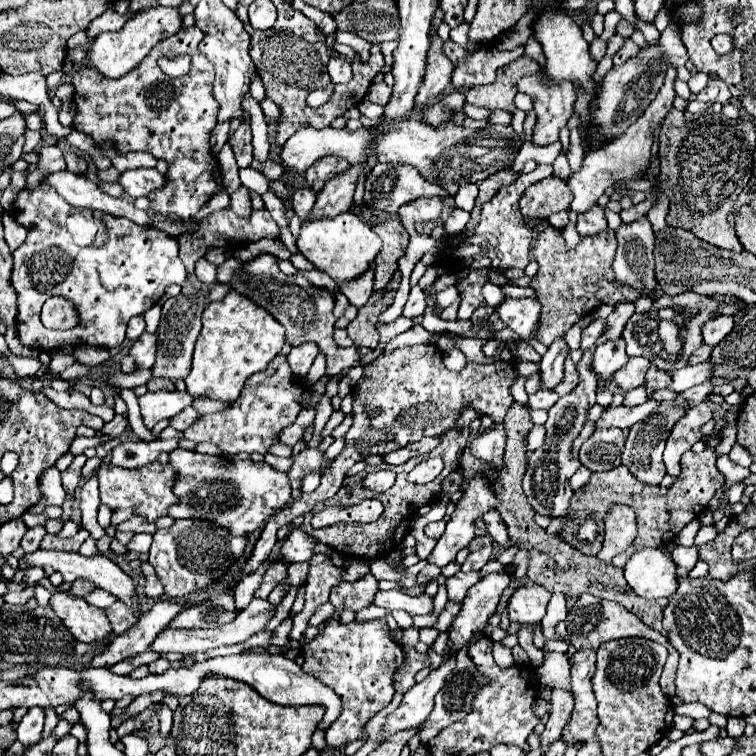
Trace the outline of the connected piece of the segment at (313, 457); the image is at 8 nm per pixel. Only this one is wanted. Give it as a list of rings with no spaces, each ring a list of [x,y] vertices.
[[[304,448],[300,454],[292,454],[290,474],[292,478],[304,478],[306,474],[318,470],[322,464],[322,452],[316,448]]]

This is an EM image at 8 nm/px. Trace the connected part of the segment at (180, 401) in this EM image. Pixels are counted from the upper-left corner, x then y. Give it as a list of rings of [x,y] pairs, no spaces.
[[[162,388],[158,392],[148,392],[140,396],[138,404],[140,404],[144,424],[152,428],[156,422],[164,418],[174,418],[178,412],[188,408],[192,404],[192,396],[188,392]]]

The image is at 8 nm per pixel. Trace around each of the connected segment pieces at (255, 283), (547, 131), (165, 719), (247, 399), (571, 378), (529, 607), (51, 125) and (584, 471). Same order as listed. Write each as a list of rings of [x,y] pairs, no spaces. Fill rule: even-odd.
[[[260,254],[250,262],[240,262],[238,258],[228,258],[224,264],[218,266],[218,282],[228,284],[230,290],[240,292],[242,296],[250,298],[258,306],[262,306],[266,312],[270,312],[286,330],[286,342],[288,346],[300,346],[306,342],[314,342],[320,352],[326,356],[326,376],[334,378],[344,368],[356,366],[360,356],[356,354],[356,348],[342,348],[334,342],[334,302],[336,298],[312,286],[304,276],[300,274],[284,274],[278,268],[278,260],[270,254]]]
[[[538,72],[534,76],[520,78],[518,92],[524,92],[532,98],[538,124],[532,134],[532,144],[548,146],[558,140],[560,130],[566,126],[568,118],[574,112],[576,92],[572,82],[550,82],[544,84],[544,74]]]
[[[163,705],[158,713],[158,719],[161,735],[168,735],[173,723],[173,711],[166,705]]]
[[[276,356],[270,362],[268,370],[256,372],[248,380],[240,398],[232,402],[232,408],[200,418],[186,430],[186,438],[196,444],[208,440],[216,444],[222,450],[222,454],[236,454],[236,452],[266,454],[268,448],[276,442],[276,434],[296,420],[298,412],[302,410],[296,398],[302,396],[304,392],[306,388],[302,386],[300,380],[292,376],[286,356]]]
[[[568,358],[568,360],[566,360],[566,374],[564,374],[564,380],[562,380],[556,388],[552,388],[552,392],[556,392],[558,396],[566,396],[566,394],[570,394],[570,392],[576,388],[576,384],[578,384],[576,364],[572,364],[572,360]]]
[[[526,582],[514,590],[508,600],[508,618],[518,624],[536,624],[546,614],[546,604],[552,594],[534,582]]]
[[[44,108],[44,130],[56,138],[64,138],[70,130],[74,130],[74,126],[70,128],[64,128],[60,122],[58,122],[58,112],[54,108]]]
[[[580,466],[578,470],[576,470],[576,474],[570,478],[570,486],[574,488],[574,490],[578,490],[578,488],[582,488],[584,484],[588,484],[588,480],[590,480],[590,470],[586,468],[586,466]]]

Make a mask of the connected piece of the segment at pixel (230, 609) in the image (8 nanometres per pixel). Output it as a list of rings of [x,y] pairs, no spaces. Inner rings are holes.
[[[224,592],[214,596],[212,600],[206,600],[202,604],[190,606],[188,610],[182,610],[168,626],[170,628],[212,628],[228,624],[236,618],[234,608],[234,594]]]

